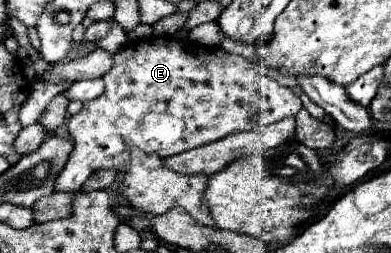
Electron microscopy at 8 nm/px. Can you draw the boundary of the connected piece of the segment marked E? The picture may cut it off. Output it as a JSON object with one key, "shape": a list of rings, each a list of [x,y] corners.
{"shape":[[[170,36],[134,40],[134,44],[128,42],[120,52],[114,54],[114,64],[110,72],[104,74],[104,82],[104,94],[92,102],[84,102],[82,110],[68,122],[74,150],[62,172],[56,176],[56,192],[78,192],[86,178],[98,168],[114,168],[122,172],[130,160],[128,146],[136,146],[148,154],[166,158],[222,140],[236,132],[248,132],[280,122],[282,118],[294,118],[302,108],[300,98],[290,88],[280,86],[274,78],[260,72],[260,64],[236,54],[228,54],[220,48],[198,50]]]}

